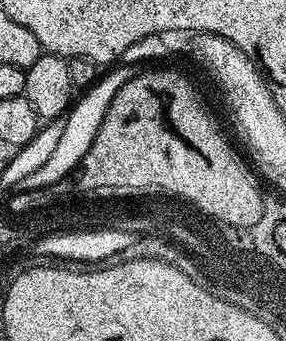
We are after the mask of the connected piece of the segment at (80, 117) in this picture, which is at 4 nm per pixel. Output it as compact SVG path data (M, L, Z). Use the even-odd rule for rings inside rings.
M124 62L122 65L115 65L110 68L108 75L100 74L96 78L92 87L86 88L74 100L73 106L68 110L62 120L63 128L59 131L59 136L55 139L55 144L51 147L51 152L47 155L47 160L40 167L35 167L23 180L17 184L18 190L41 190L43 187L53 186L55 182L61 181L79 166L79 162L89 153L89 145L93 145L93 137L97 137L97 129L101 129L101 121L105 121L105 113L121 85L125 85L137 73L137 67Z

